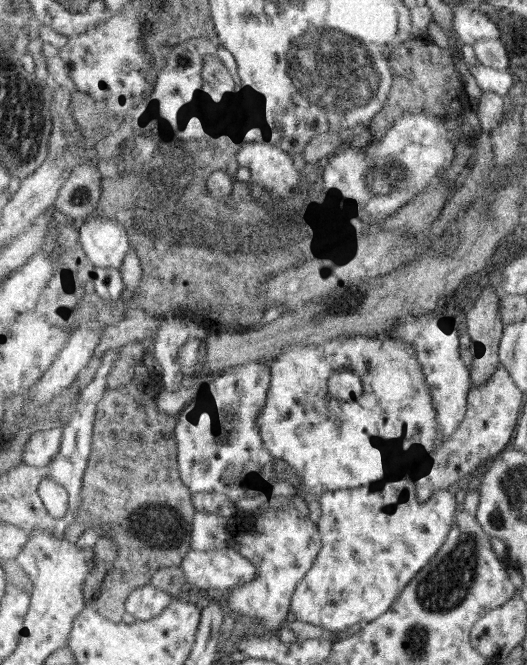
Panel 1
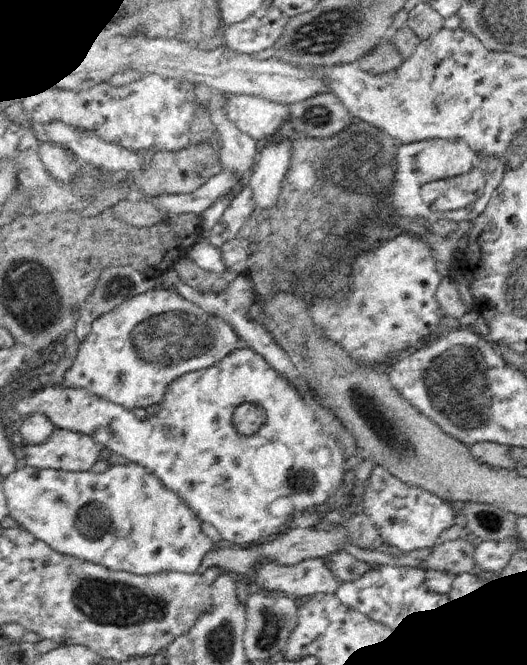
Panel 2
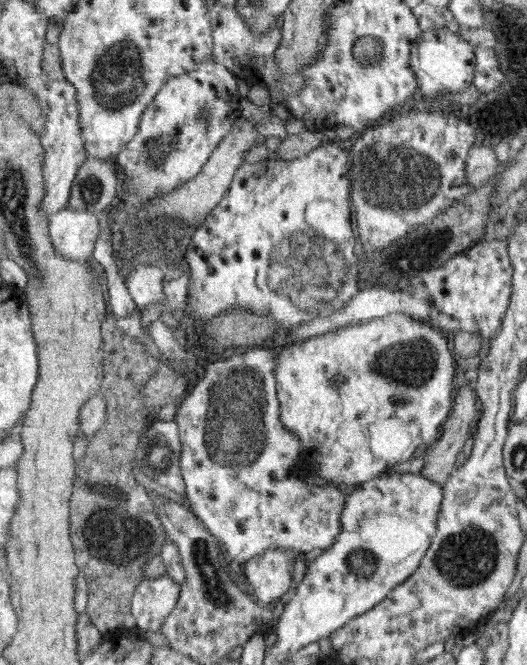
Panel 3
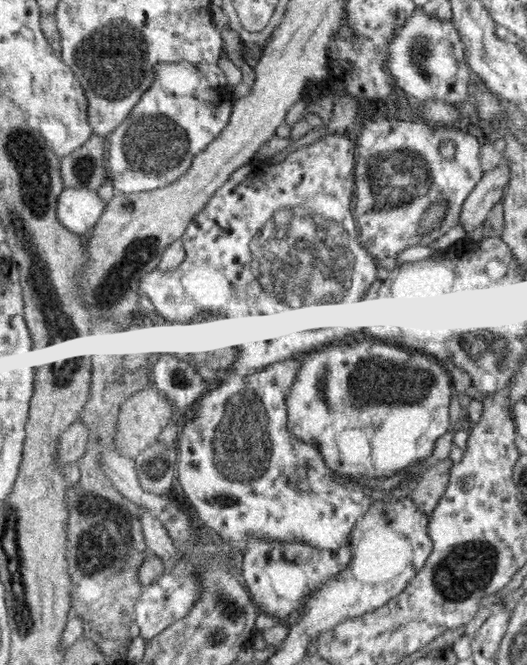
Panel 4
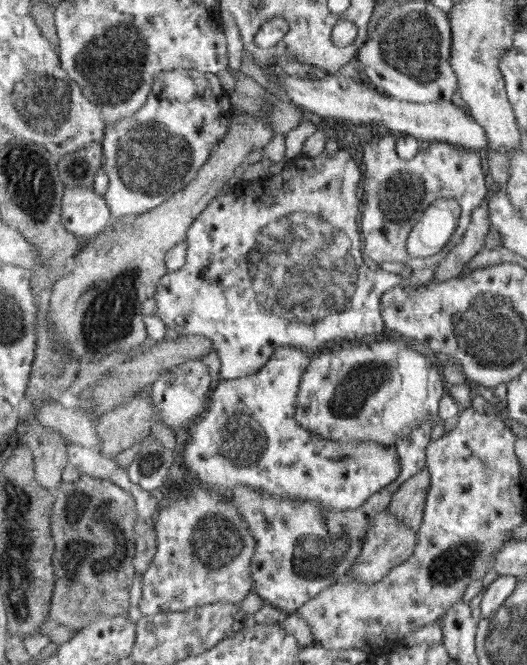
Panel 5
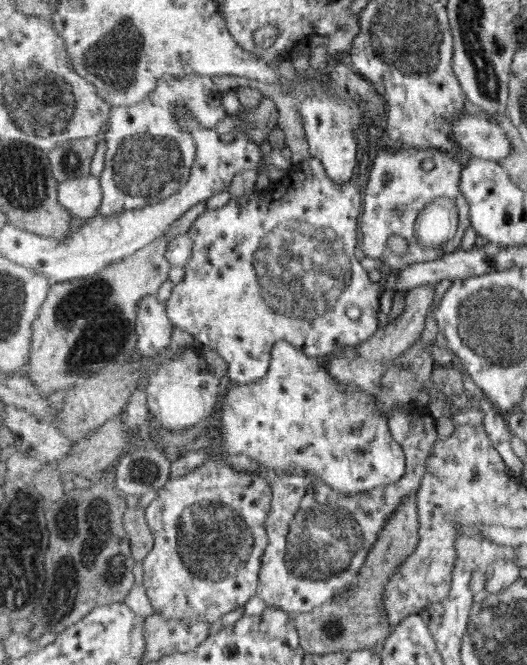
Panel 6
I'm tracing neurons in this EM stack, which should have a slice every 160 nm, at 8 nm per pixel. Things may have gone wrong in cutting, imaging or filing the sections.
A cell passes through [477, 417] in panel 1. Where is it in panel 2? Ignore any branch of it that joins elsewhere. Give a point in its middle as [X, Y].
[312, 578]

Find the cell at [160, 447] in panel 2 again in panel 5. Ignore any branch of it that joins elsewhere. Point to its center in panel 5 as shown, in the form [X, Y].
[380, 392]

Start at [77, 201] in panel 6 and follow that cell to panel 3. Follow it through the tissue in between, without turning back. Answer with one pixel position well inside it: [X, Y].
[74, 233]

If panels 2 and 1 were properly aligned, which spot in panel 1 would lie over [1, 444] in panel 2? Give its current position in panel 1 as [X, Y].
[259, 618]

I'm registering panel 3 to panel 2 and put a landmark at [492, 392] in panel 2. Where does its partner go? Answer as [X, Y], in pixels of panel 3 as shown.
[411, 148]

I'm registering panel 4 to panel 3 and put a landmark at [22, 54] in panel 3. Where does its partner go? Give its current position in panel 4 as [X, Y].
[20, 43]

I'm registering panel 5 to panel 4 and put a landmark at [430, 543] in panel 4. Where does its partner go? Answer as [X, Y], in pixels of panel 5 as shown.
[428, 531]

